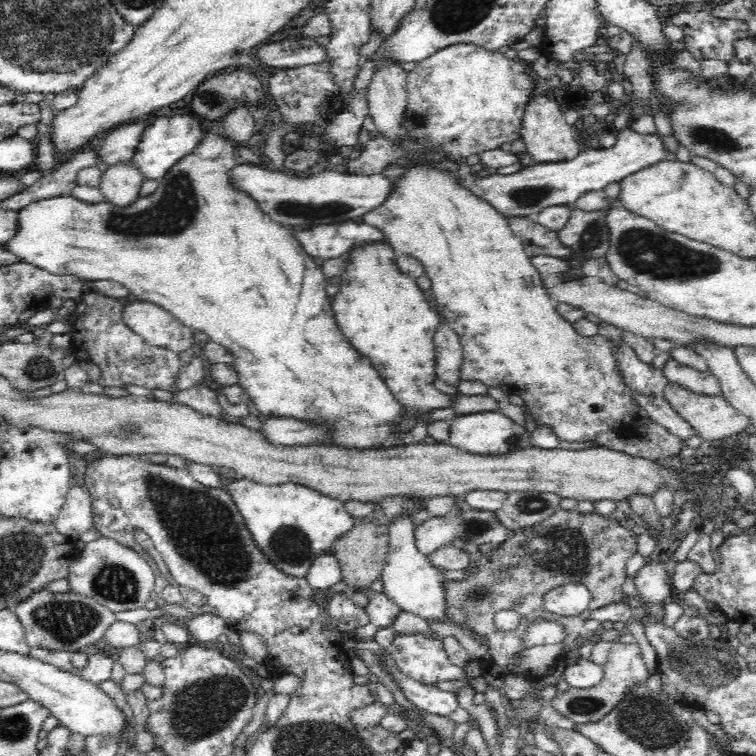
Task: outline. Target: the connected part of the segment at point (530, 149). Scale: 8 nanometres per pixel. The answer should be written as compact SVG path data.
M530 69L525 72L525 76L532 83L521 122L521 138L526 145L527 152L537 163L572 160L583 147L578 136L578 127L572 127L566 123L564 114L562 114L562 106L556 100L553 90L536 92L533 88L536 76Z

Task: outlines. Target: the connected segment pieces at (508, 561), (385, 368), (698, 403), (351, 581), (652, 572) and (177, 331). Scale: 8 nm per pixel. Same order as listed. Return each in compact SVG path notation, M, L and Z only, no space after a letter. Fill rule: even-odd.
M564 509L557 510L556 512L554 512L554 514L552 514L552 516L549 516L546 520L542 520L542 522L534 524L534 526L516 529L514 531L514 534L510 538L507 538L504 542L502 542L500 546L496 546L496 549L492 554L483 555L480 561L477 562L477 567L475 568L475 571L474 569L472 569L471 575L465 580L448 581L446 584L446 601L448 601L448 615L454 618L454 622L458 622L462 626L469 626L469 628L472 628L472 630L474 630L474 632L478 632L478 634L486 637L486 640L488 640L488 646L490 646L490 648L488 648L488 652L490 652L492 656L492 662L502 666L507 674L520 674L523 677L526 677L526 679L528 680L536 680L536 678L540 678L540 675L544 673L544 670L548 668L548 665L552 664L552 662L554 662L554 660L556 660L557 657L563 653L564 647L566 645L572 645L572 641L574 641L574 639L579 636L579 632L580 630L582 630L584 622L586 622L586 616L589 615L591 612L594 612L596 610L602 610L602 608L608 608L610 606L616 606L616 604L625 604L625 606L627 606L629 610L632 610L632 607L630 606L631 598L624 592L624 583L625 578L627 577L625 564L626 560L630 556L632 556L634 552L636 552L636 542L637 534L631 531L630 528L622 525L622 522L620 522L620 520L613 521L594 512L591 514L584 514L578 512L576 509L572 511ZM566 584L579 584L580 586L584 586L584 588L586 588L586 590L588 590L588 592L590 593L591 601L589 602L589 605L587 606L585 612L582 612L580 616L563 617L549 614L546 610L546 605L544 605L544 600L546 600L546 594L550 594L552 590L558 590L558 588L562 588L562 586L566 586ZM500 610L514 610L514 612L516 612L516 614L520 616L521 620L515 629L510 631L500 631L494 628L493 617L496 612L500 612ZM538 622L555 622L555 624L561 626L561 632L563 632L562 643L530 645L530 643L526 641L526 638L528 638L528 630L530 630L530 628L532 628L534 624L538 624Z
M387 242L356 248L346 255L351 264L341 275L339 291L334 296L334 314L339 330L359 355L371 364L394 398L416 415L444 408L449 403L449 394L436 388L438 380L438 357L433 339L439 320L429 305L423 290L416 281L402 275L394 267L395 254Z
M667 382L664 396L696 434L706 441L722 439L732 434L737 434L750 424L750 419L734 407L733 404L730 404L722 394L710 395L692 392L689 388Z
M366 518L358 519L352 532L346 534L332 547L332 554L340 567L342 584L350 590L363 592L368 590L372 582L380 578L388 543L388 528L374 526Z
M658 549L646 558L634 576L636 588L650 602L664 604L672 596L673 580L668 570L668 560L668 554Z
M134 300L122 305L121 319L130 332L140 336L147 344L166 347L174 352L190 349L194 344L194 330L187 328L165 308L146 300Z

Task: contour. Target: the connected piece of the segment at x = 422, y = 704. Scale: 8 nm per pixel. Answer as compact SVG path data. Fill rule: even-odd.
M387 651L384 652L384 660L392 674L394 681L398 683L400 689L416 707L428 712L429 714L438 714L438 716L448 717L456 712L460 707L459 694L450 691L440 690L436 685L424 685L406 677L401 676L394 668L393 660L389 658Z

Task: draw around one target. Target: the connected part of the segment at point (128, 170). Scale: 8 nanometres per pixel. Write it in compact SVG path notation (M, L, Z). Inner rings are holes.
M134 159L121 160L109 164L101 172L101 181L98 186L104 194L105 201L118 206L128 206L139 197L144 175Z

